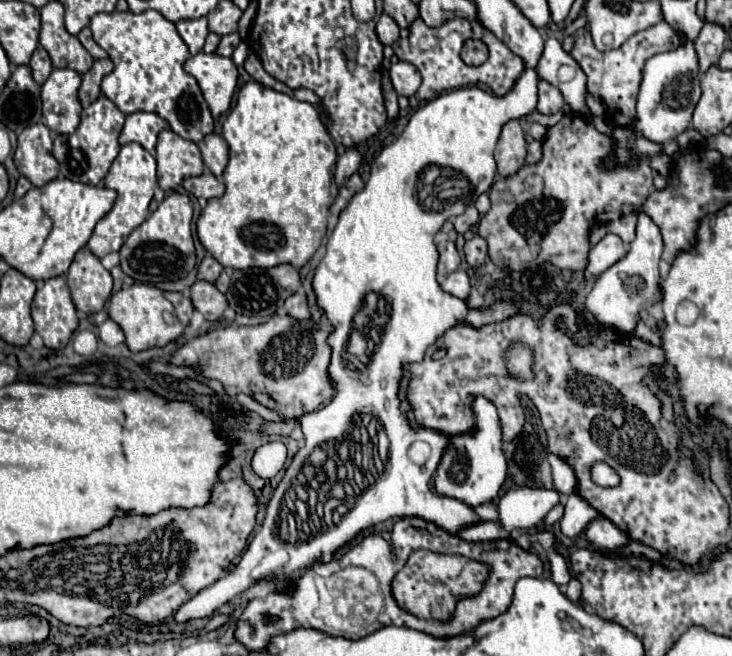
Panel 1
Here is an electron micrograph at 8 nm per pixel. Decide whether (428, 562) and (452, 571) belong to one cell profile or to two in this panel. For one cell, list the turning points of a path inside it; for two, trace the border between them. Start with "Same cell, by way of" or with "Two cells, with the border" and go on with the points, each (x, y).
Same cell, by way of (440, 568)

